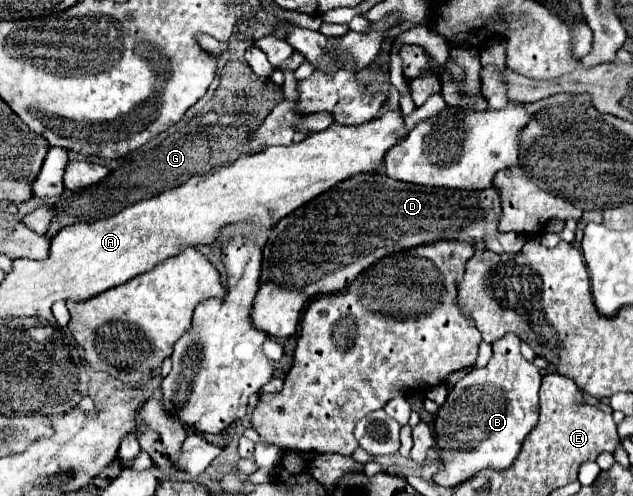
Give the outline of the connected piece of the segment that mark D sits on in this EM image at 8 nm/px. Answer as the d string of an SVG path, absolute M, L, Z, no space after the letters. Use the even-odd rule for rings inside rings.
M365 172L365 174L357 174L357 176L351 176L343 182L339 182L337 186L333 186L331 190L323 192L321 196L315 198L315 202L307 202L303 204L301 208L297 208L295 212L287 214L285 218L281 218L269 232L269 238L267 238L267 244L263 248L263 264L261 264L261 278L259 278L259 290L257 290L257 296L253 300L253 308L251 308L251 322L257 330L265 332L269 338L275 338L275 340L287 340L289 336L293 336L297 332L297 324L299 324L299 318L301 318L301 310L307 306L309 300L313 300L317 294L335 294L335 292L341 292L345 290L347 286L351 286L351 282L355 282L355 278L359 274L363 274L371 264L395 254L395 252L403 252L403 250L411 250L411 248L417 248L421 244L433 244L437 240L457 240L457 242L467 242L467 244L477 244L477 242L485 242L487 250L495 252L495 254L503 254L503 252L519 252L523 248L523 244L527 242L525 236L519 236L519 234L501 234L497 230L497 222L501 220L501 196L499 196L499 190L495 186L489 186L485 190L449 190L449 188L431 188L431 186L419 186L419 184L407 184L407 182L399 182L399 180L393 180L381 172Z

